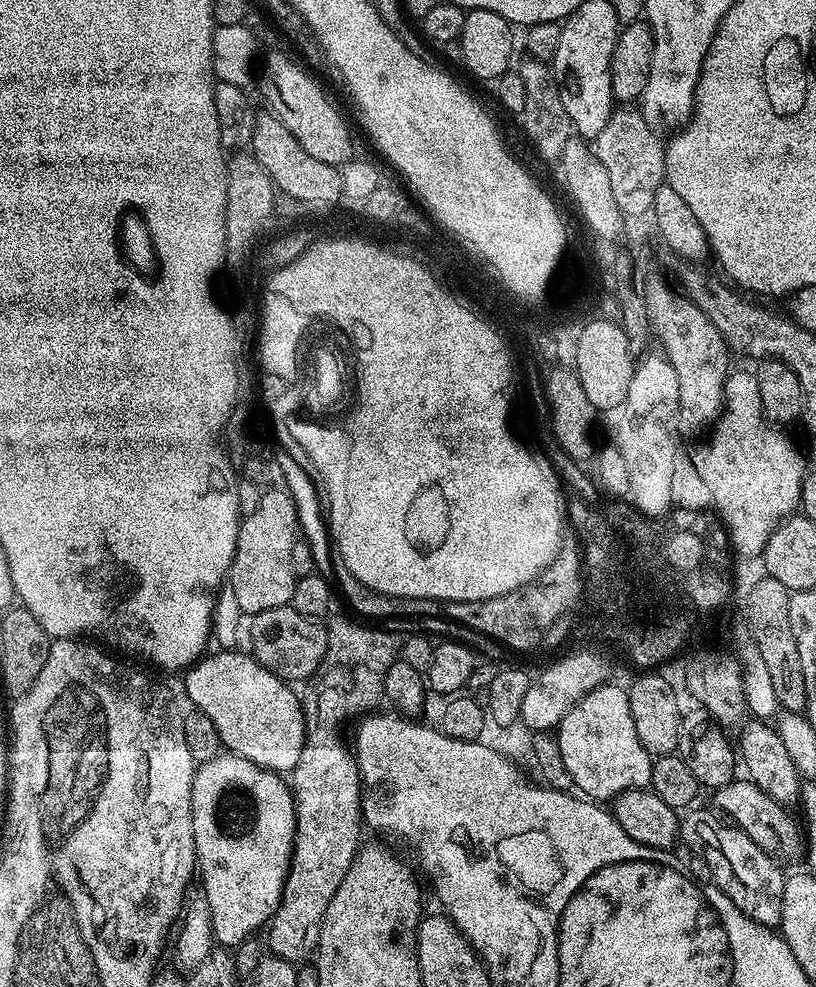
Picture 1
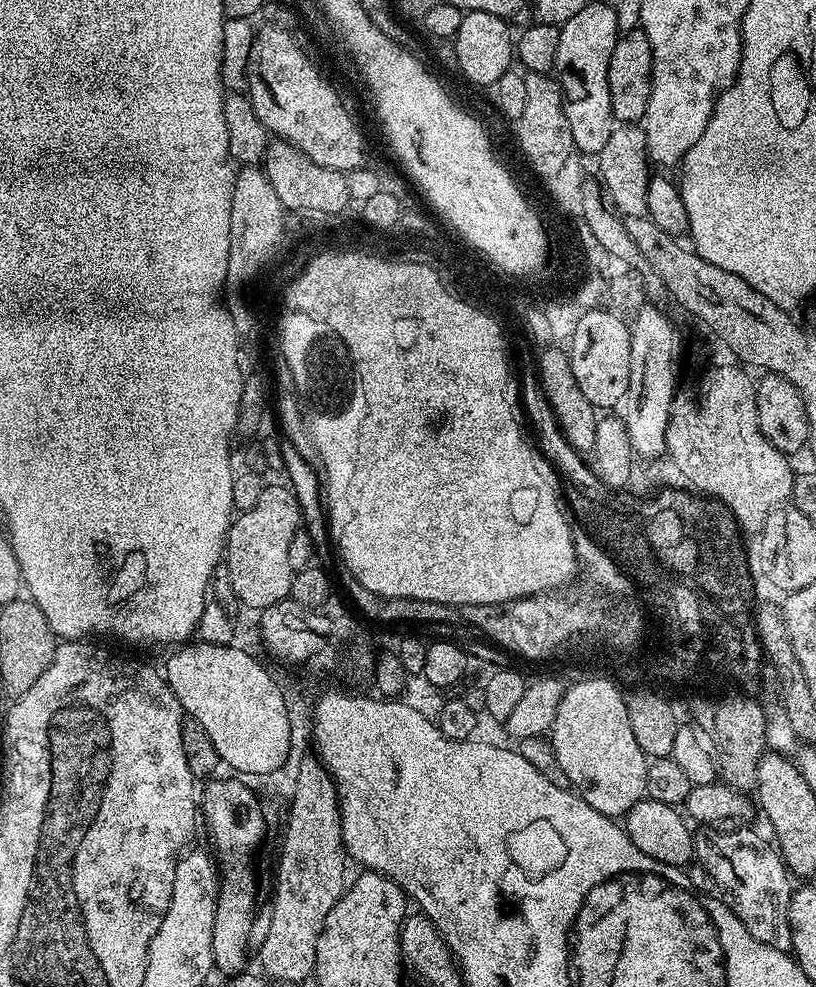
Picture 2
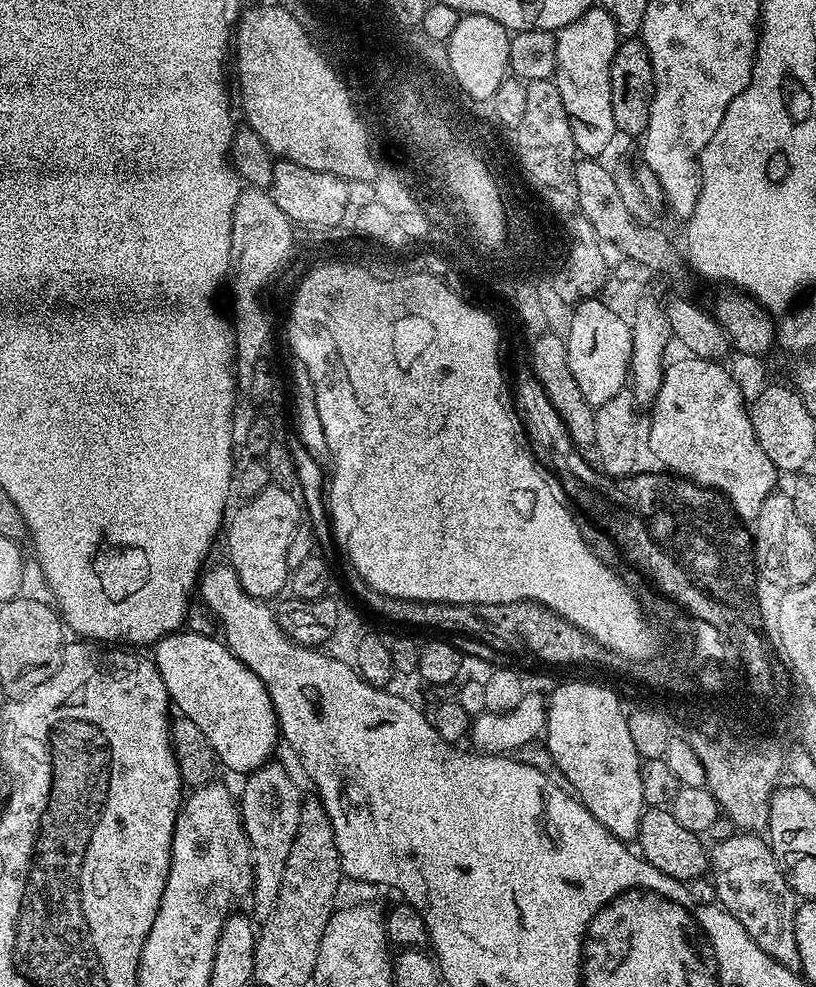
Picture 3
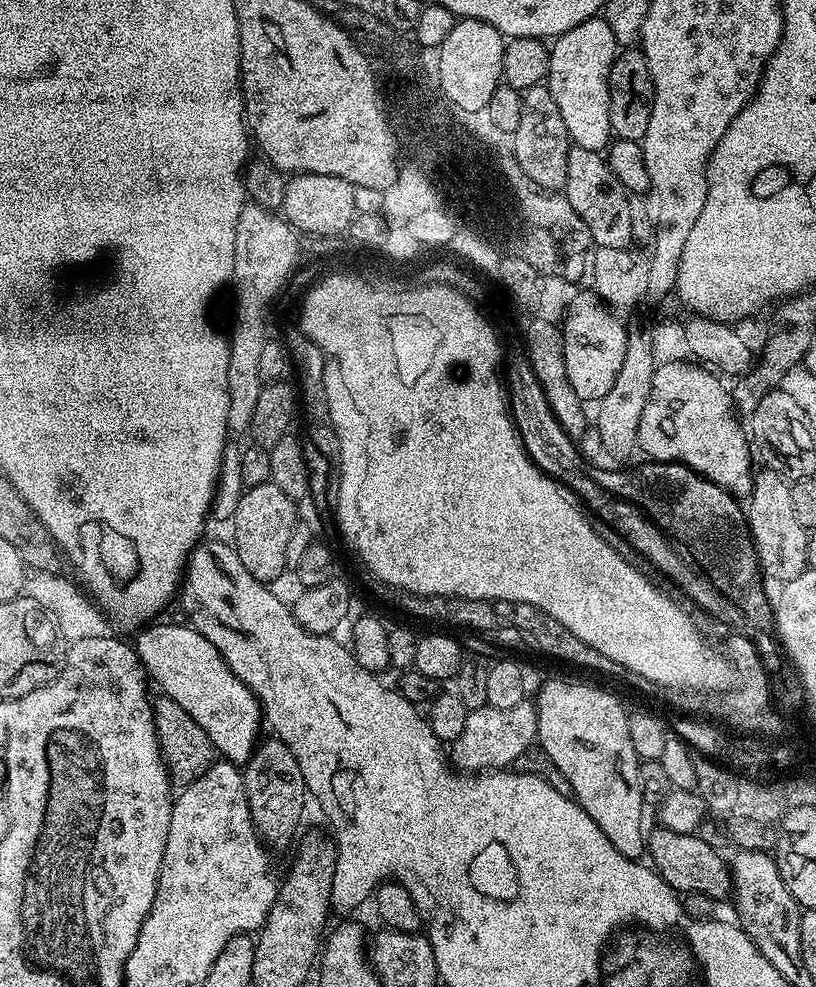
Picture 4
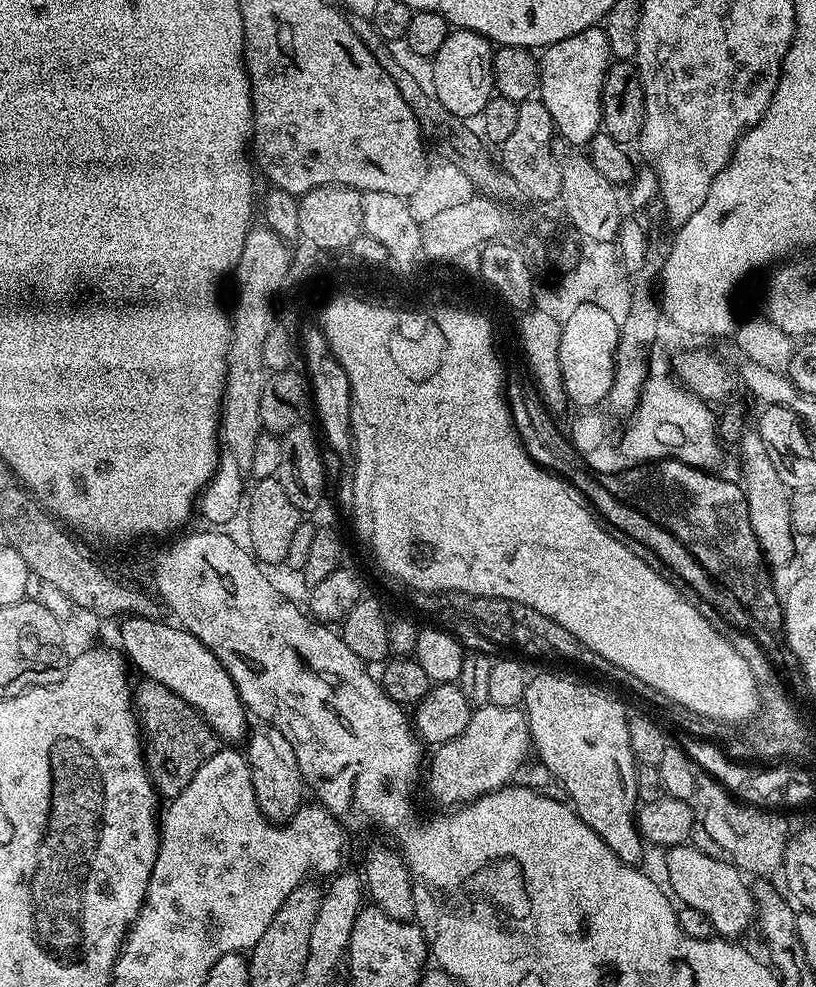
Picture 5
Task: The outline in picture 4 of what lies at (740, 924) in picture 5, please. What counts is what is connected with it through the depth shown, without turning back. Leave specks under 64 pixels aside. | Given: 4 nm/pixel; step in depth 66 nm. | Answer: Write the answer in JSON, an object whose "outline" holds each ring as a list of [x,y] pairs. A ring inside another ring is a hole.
{"outline":[[[656,826],[647,833],[646,852],[649,857],[652,855],[651,867],[677,894],[701,892],[714,900],[723,900],[732,891],[729,861],[723,860],[700,834],[678,834],[678,830]]]}

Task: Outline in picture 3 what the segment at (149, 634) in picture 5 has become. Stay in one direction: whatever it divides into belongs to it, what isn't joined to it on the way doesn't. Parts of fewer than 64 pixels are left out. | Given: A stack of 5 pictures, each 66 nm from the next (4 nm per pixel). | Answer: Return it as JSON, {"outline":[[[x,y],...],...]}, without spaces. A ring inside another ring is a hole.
{"outline":[[[181,630],[172,632],[168,636],[156,641],[154,645],[154,659],[158,674],[162,674],[162,682],[166,682],[171,703],[176,704],[179,715],[190,718],[202,734],[206,734],[206,742],[216,751],[216,759],[232,772],[249,774],[273,759],[272,751],[278,741],[278,725],[276,711],[272,705],[270,694],[266,686],[244,665],[240,659],[228,648],[223,639],[203,636],[200,632]]]}

